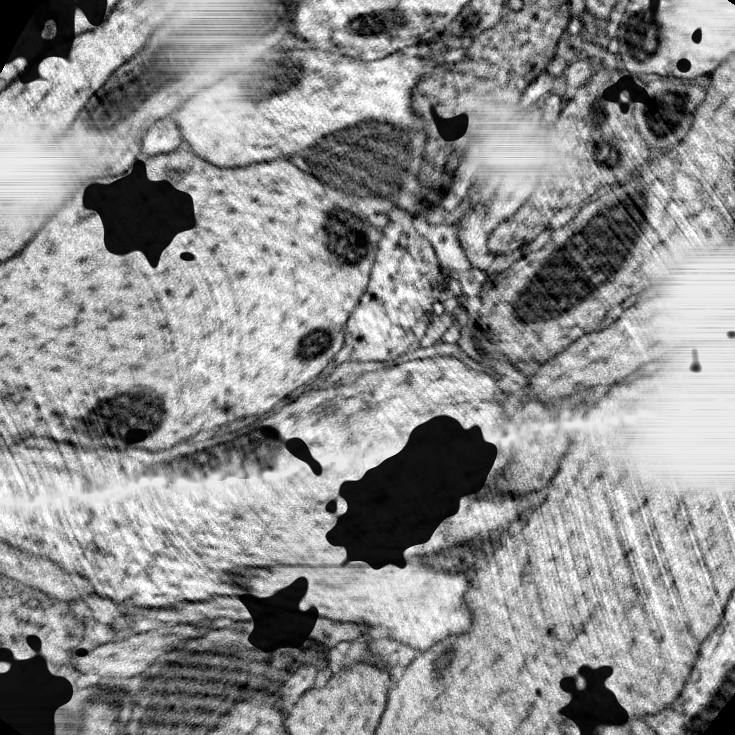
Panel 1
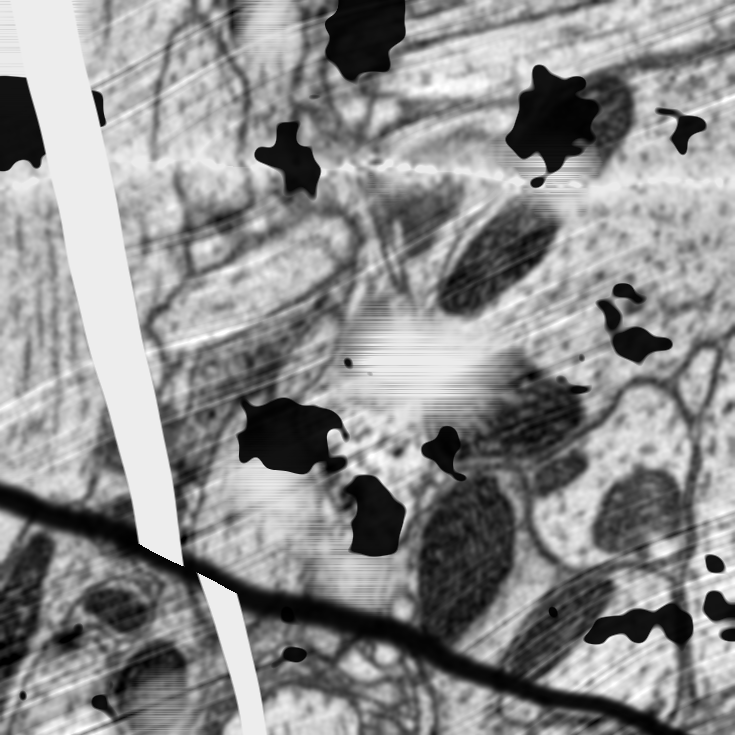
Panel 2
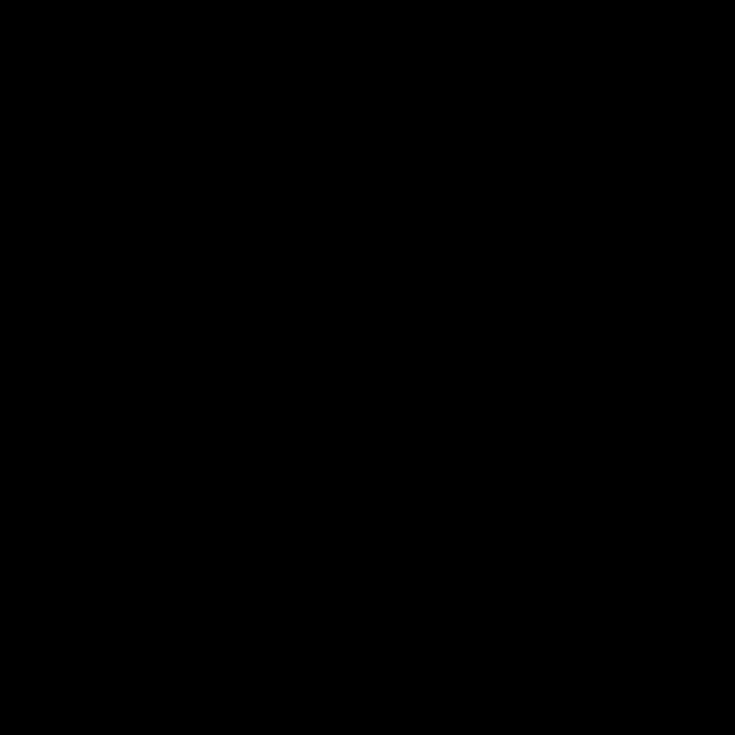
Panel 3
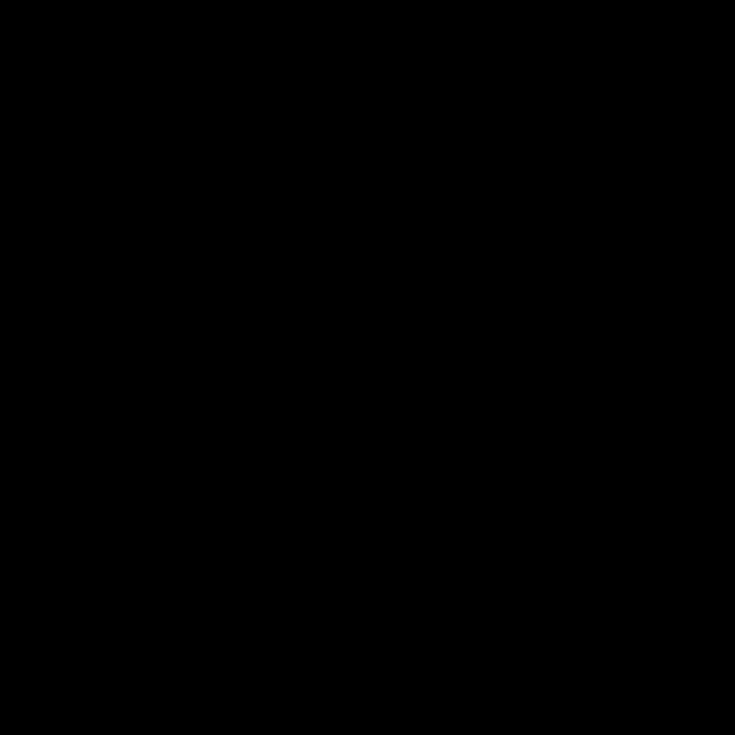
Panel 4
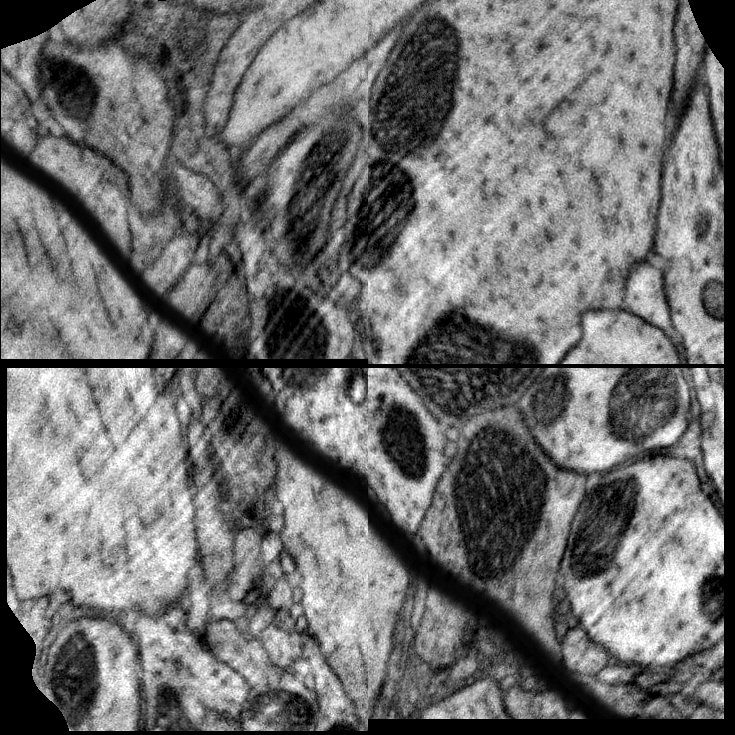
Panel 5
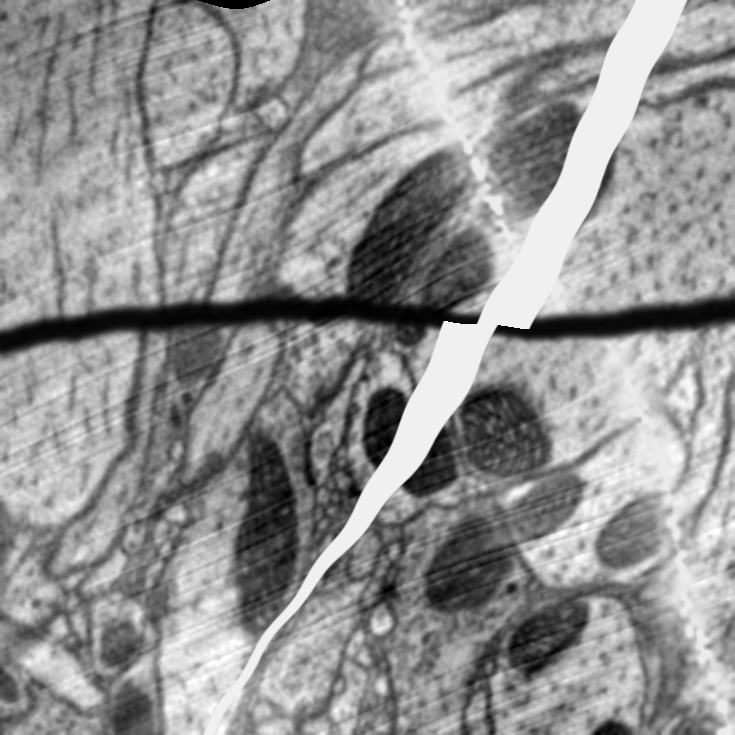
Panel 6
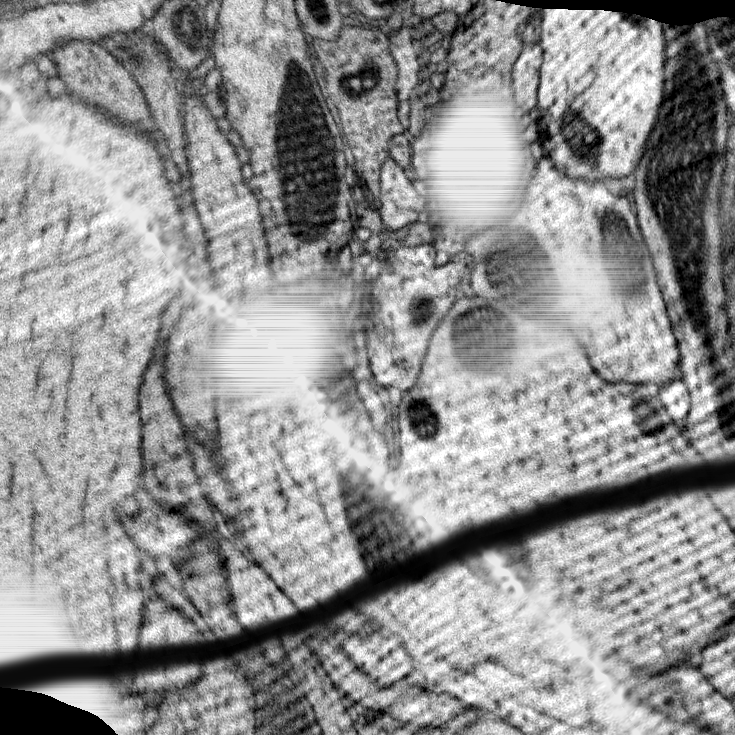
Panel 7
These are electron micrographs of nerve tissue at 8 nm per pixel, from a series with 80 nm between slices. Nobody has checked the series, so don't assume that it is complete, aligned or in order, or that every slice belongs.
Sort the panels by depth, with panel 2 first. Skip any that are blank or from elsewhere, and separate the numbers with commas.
2, 5, 6, 7, 1

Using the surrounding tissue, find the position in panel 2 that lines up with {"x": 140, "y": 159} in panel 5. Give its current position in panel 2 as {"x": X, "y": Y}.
{"x": 262, "y": 70}

